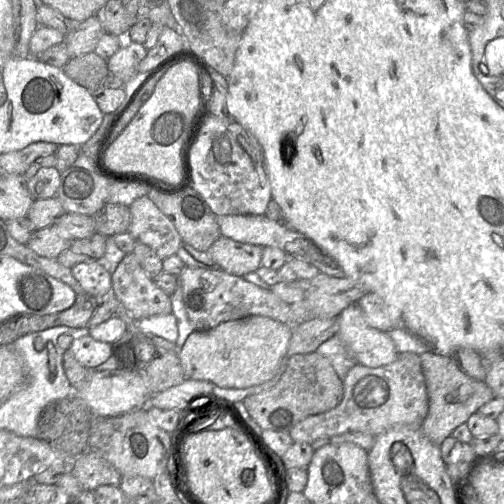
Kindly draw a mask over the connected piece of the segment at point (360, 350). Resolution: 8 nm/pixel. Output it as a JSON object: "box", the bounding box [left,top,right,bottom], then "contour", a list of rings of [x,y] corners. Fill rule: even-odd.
{"box":[337,303,398,368],"contour":[[[352,303],[340,315],[339,331],[337,336],[341,339],[348,352],[356,363],[369,368],[378,368],[392,363],[398,356],[395,344],[387,332],[371,327],[365,320],[364,314],[357,303]]]}

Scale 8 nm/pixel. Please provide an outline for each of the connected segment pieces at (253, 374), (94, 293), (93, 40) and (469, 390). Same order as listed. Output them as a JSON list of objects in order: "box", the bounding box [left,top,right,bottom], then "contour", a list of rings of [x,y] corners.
[{"box":[178,316,292,389],"contour":[[[264,316],[227,321],[210,330],[191,333],[178,350],[187,378],[213,383],[221,388],[243,389],[271,380],[287,355],[292,329]]]},{"box":[71,261,111,300],"contour":[[[96,261],[78,263],[71,268],[71,272],[87,295],[96,300],[111,296],[111,273],[102,264]]]},{"box":[64,15,104,58],"contour":[[[96,15],[80,22],[70,22],[70,30],[65,34],[64,44],[70,58],[94,52],[104,29]]]},{"box":[419,351,495,446],"contour":[[[428,351],[419,357],[428,392],[428,413],[420,430],[429,440],[440,446],[457,426],[466,423],[473,413],[495,398],[495,395],[484,381],[466,375],[450,356]]]}]

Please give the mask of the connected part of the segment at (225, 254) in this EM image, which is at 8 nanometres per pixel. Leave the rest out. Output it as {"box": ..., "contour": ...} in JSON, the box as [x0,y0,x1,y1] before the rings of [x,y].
{"box":[207,235,263,277],"contour":[[[220,235],[207,252],[219,269],[242,277],[261,266],[263,247]]]}

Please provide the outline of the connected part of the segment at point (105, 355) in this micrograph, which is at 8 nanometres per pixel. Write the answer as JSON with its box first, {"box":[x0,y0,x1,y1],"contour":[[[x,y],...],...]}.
{"box":[69,327,112,369],"contour":[[[88,327],[83,332],[77,333],[69,349],[75,359],[88,369],[103,364],[112,355],[112,344],[93,339],[88,334]]]}

